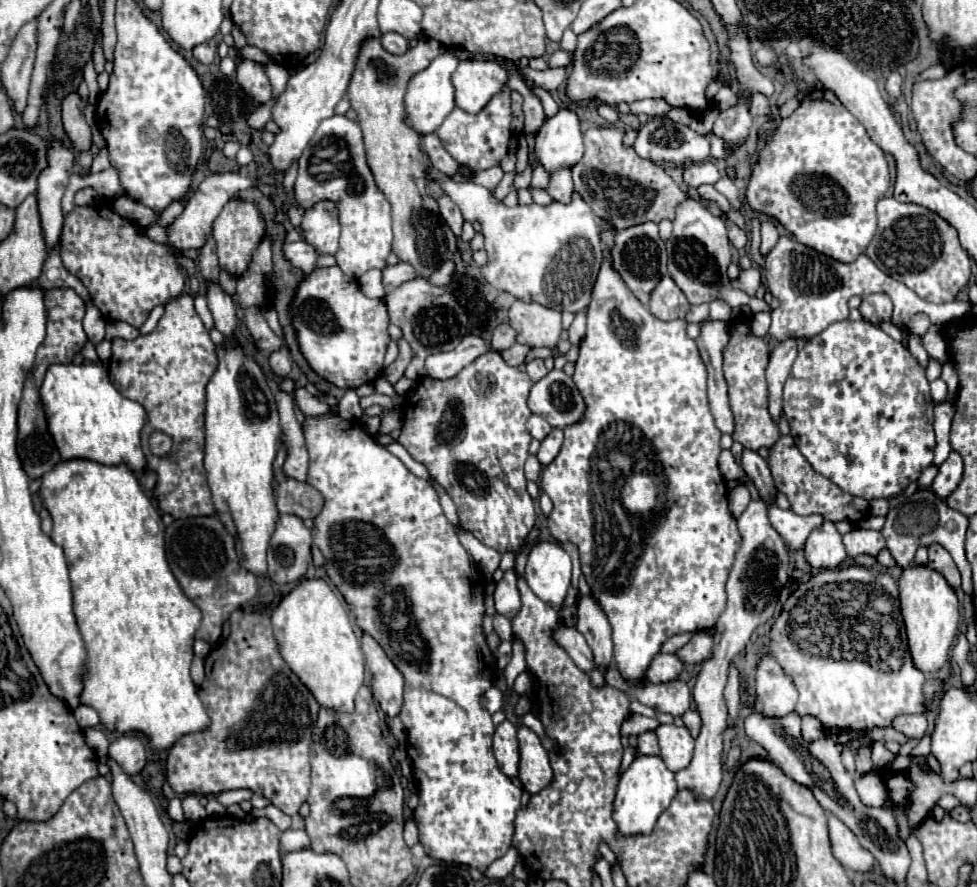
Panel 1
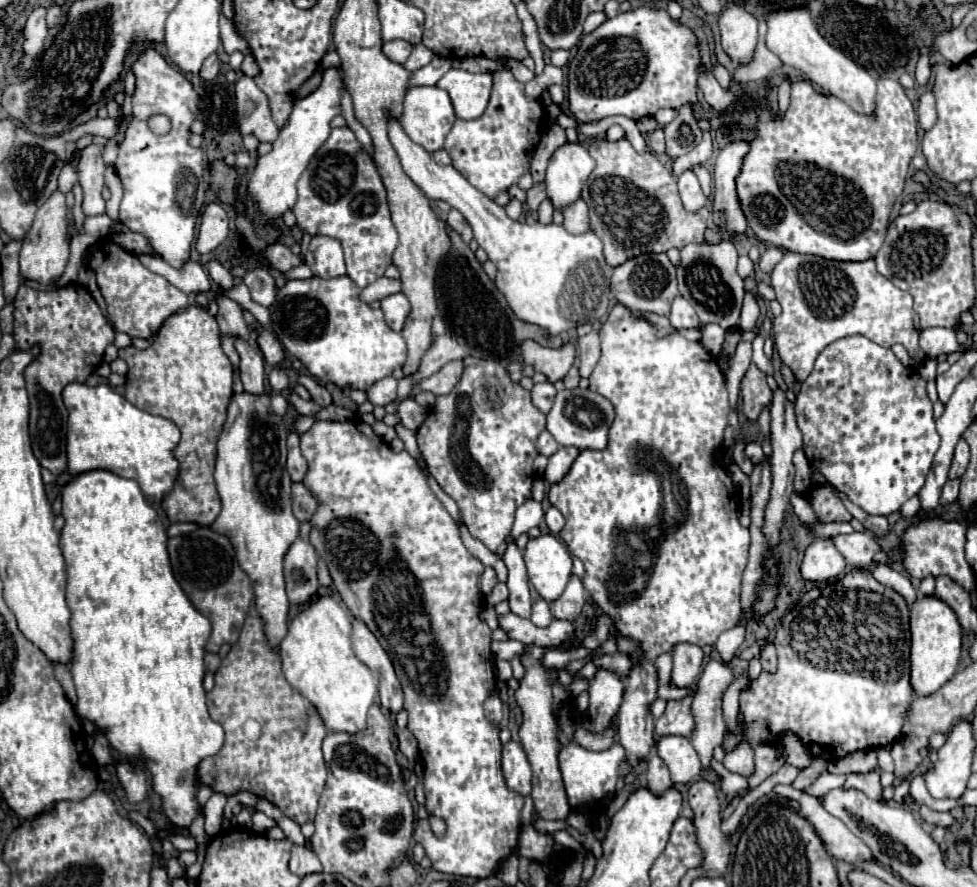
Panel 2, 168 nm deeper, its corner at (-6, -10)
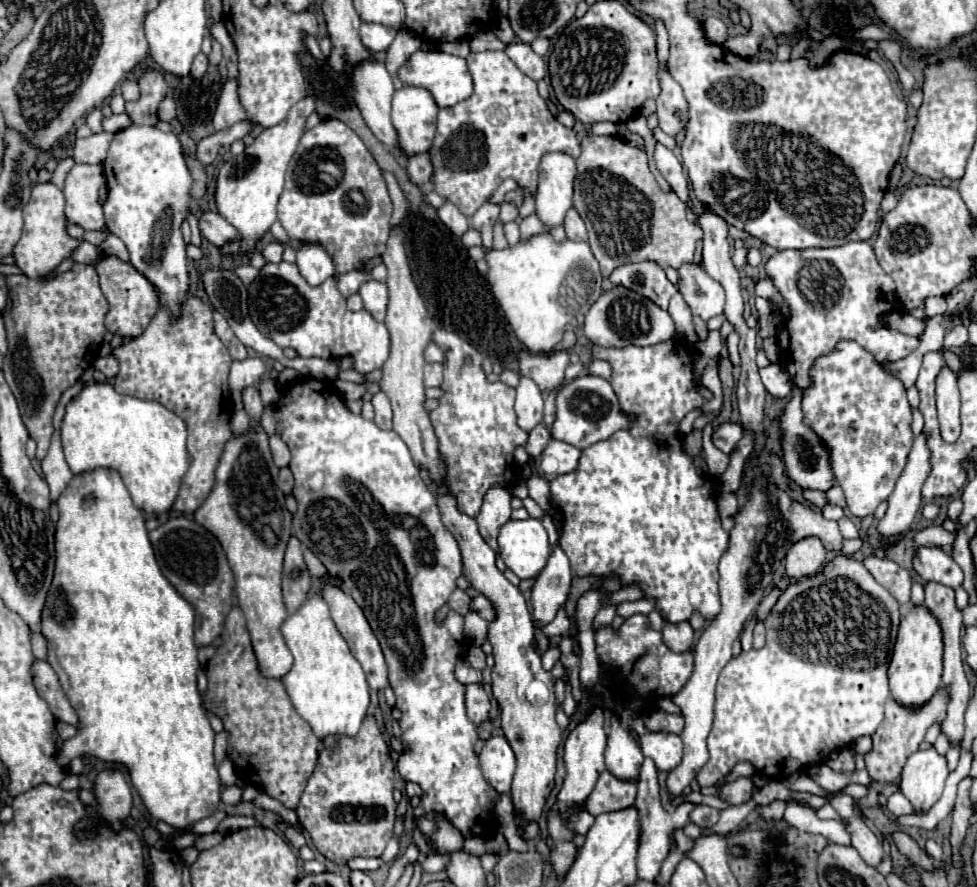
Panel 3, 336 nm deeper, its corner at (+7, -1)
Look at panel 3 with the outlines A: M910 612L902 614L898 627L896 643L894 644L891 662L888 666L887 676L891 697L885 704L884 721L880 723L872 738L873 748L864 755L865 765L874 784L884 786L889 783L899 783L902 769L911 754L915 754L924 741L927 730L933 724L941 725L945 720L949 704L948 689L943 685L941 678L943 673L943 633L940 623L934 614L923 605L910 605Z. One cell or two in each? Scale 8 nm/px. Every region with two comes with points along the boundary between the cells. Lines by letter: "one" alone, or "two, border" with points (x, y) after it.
A: two, border (942, 685), (926, 701), (919, 705), (904, 705), (891, 697)

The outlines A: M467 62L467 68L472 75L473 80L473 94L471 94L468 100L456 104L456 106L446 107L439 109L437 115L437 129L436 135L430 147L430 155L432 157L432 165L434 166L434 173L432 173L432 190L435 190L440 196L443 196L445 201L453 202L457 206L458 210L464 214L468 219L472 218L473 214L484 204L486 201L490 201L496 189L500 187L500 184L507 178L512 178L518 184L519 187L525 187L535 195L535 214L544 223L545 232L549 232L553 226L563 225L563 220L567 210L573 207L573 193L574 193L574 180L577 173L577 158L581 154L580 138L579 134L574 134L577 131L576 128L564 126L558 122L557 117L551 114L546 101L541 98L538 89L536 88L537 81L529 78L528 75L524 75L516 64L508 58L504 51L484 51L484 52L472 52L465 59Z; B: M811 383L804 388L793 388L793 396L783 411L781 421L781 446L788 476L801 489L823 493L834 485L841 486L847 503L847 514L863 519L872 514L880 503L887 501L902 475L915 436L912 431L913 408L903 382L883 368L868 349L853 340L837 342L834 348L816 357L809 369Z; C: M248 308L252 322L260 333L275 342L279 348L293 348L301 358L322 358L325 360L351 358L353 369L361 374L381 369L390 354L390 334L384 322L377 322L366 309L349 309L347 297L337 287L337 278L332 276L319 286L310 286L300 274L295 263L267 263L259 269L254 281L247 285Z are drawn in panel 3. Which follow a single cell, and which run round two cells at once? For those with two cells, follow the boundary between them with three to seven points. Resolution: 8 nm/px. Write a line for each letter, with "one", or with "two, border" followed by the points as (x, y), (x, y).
A: two, border (576, 158), (565, 152), (546, 152), (539, 160), (534, 193)
B: two, border (803, 389), (800, 399), (802, 420), (814, 432), (827, 451), (829, 467), (836, 483)
C: one

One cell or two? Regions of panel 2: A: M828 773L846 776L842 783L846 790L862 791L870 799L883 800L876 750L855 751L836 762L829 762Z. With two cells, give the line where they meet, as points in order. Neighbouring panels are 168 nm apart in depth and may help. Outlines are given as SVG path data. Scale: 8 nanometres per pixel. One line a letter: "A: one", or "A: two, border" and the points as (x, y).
A: two, border (877, 769), (864, 772), (849, 772), (845, 775)

